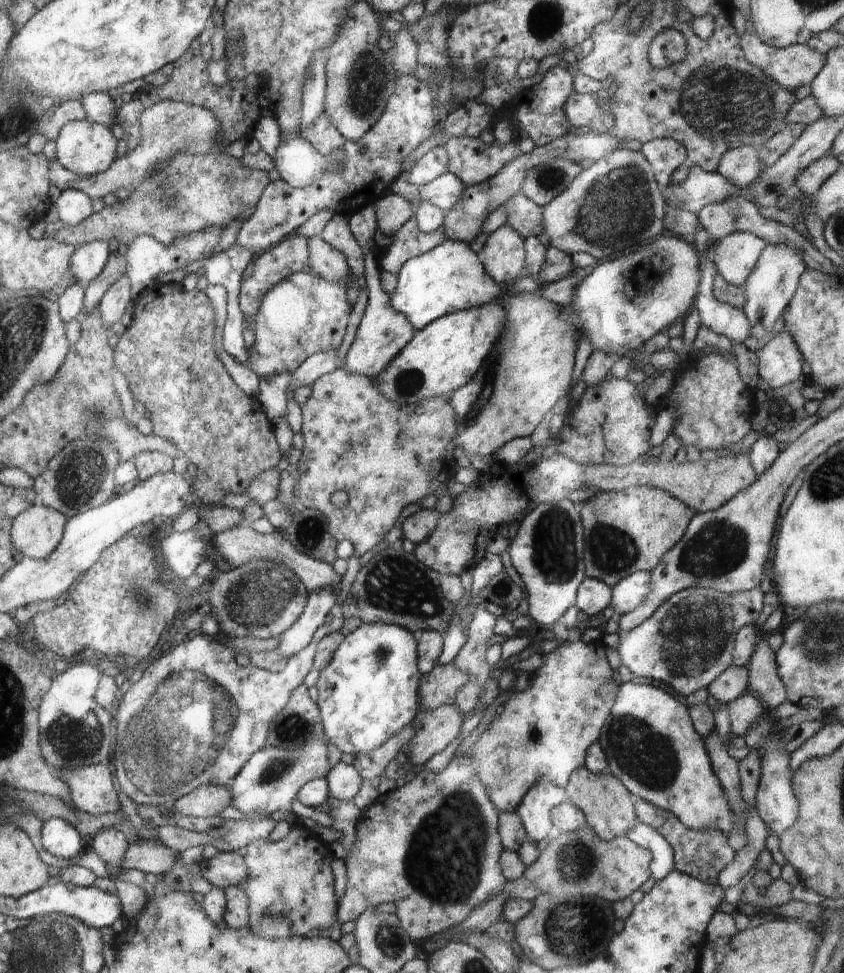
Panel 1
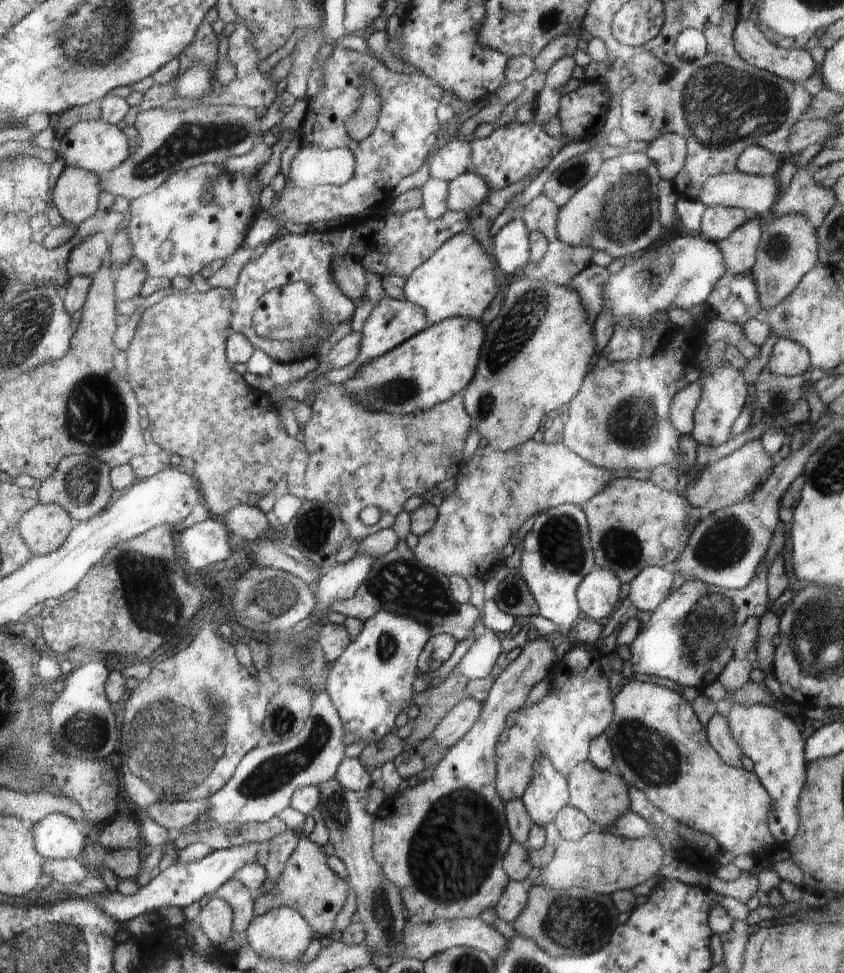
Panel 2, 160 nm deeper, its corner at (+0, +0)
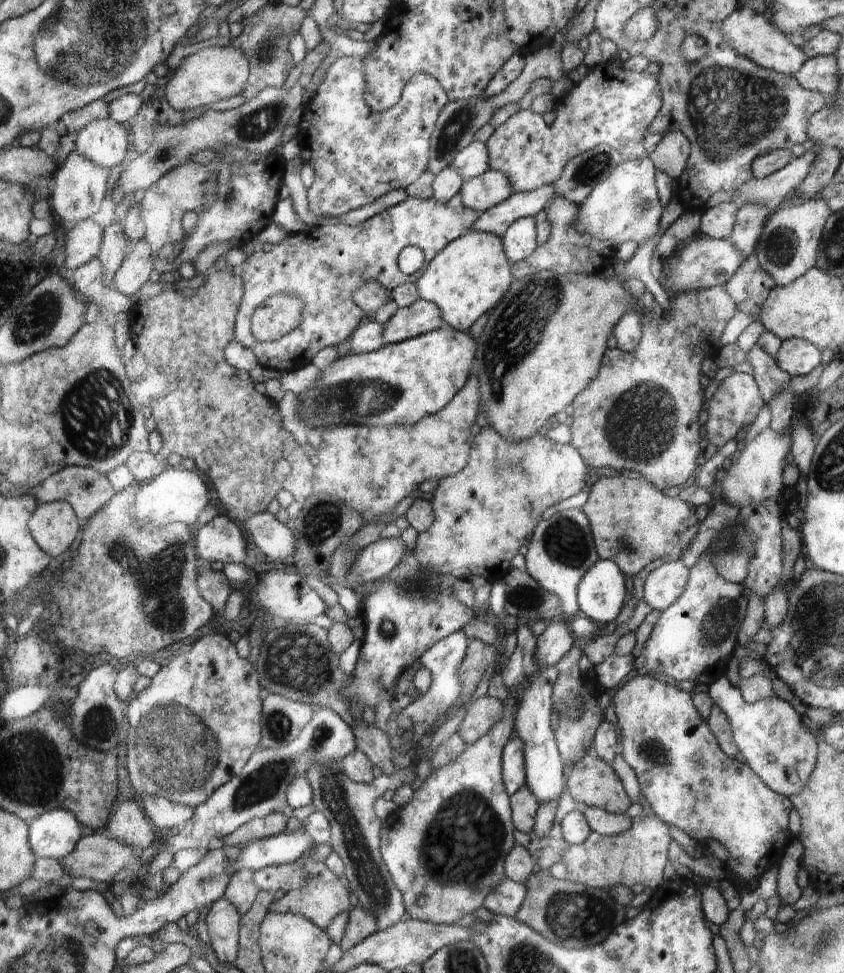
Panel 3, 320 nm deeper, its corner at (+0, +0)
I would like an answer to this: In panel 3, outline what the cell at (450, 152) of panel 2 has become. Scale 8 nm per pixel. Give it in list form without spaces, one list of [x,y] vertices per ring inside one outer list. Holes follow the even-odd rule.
[[[474,141],[453,159],[450,167],[461,174],[463,180],[473,179],[489,168],[489,150],[482,141]]]

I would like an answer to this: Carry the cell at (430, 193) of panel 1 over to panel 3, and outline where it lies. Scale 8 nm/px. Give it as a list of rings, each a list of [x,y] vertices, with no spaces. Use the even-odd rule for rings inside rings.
[[[488,169],[482,175],[465,180],[459,190],[464,204],[479,214],[500,204],[513,192],[509,177],[503,172]]]

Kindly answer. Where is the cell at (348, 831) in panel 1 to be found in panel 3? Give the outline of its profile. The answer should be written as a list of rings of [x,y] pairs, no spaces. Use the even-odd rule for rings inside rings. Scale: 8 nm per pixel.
[[[336,759],[312,763],[304,775],[310,783],[316,810],[322,812],[330,823],[329,844],[342,858],[345,866],[343,874],[349,880],[350,890],[356,894],[359,905],[376,917],[378,931],[394,927],[402,920],[406,906],[403,904],[403,895],[399,887],[384,864],[380,820],[374,814],[372,806],[376,798],[388,796],[406,783],[413,785],[416,777],[415,765],[400,769],[390,776],[383,774],[374,778],[370,784],[353,781],[344,772],[341,761]]]

